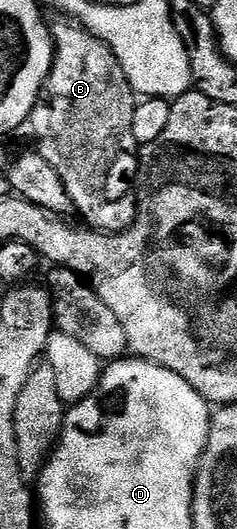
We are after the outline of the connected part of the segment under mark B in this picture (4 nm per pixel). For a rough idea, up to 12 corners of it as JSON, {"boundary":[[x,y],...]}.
{"boundary":[[65,18],[27,121],[98,232],[137,216],[139,100],[119,58]]}

